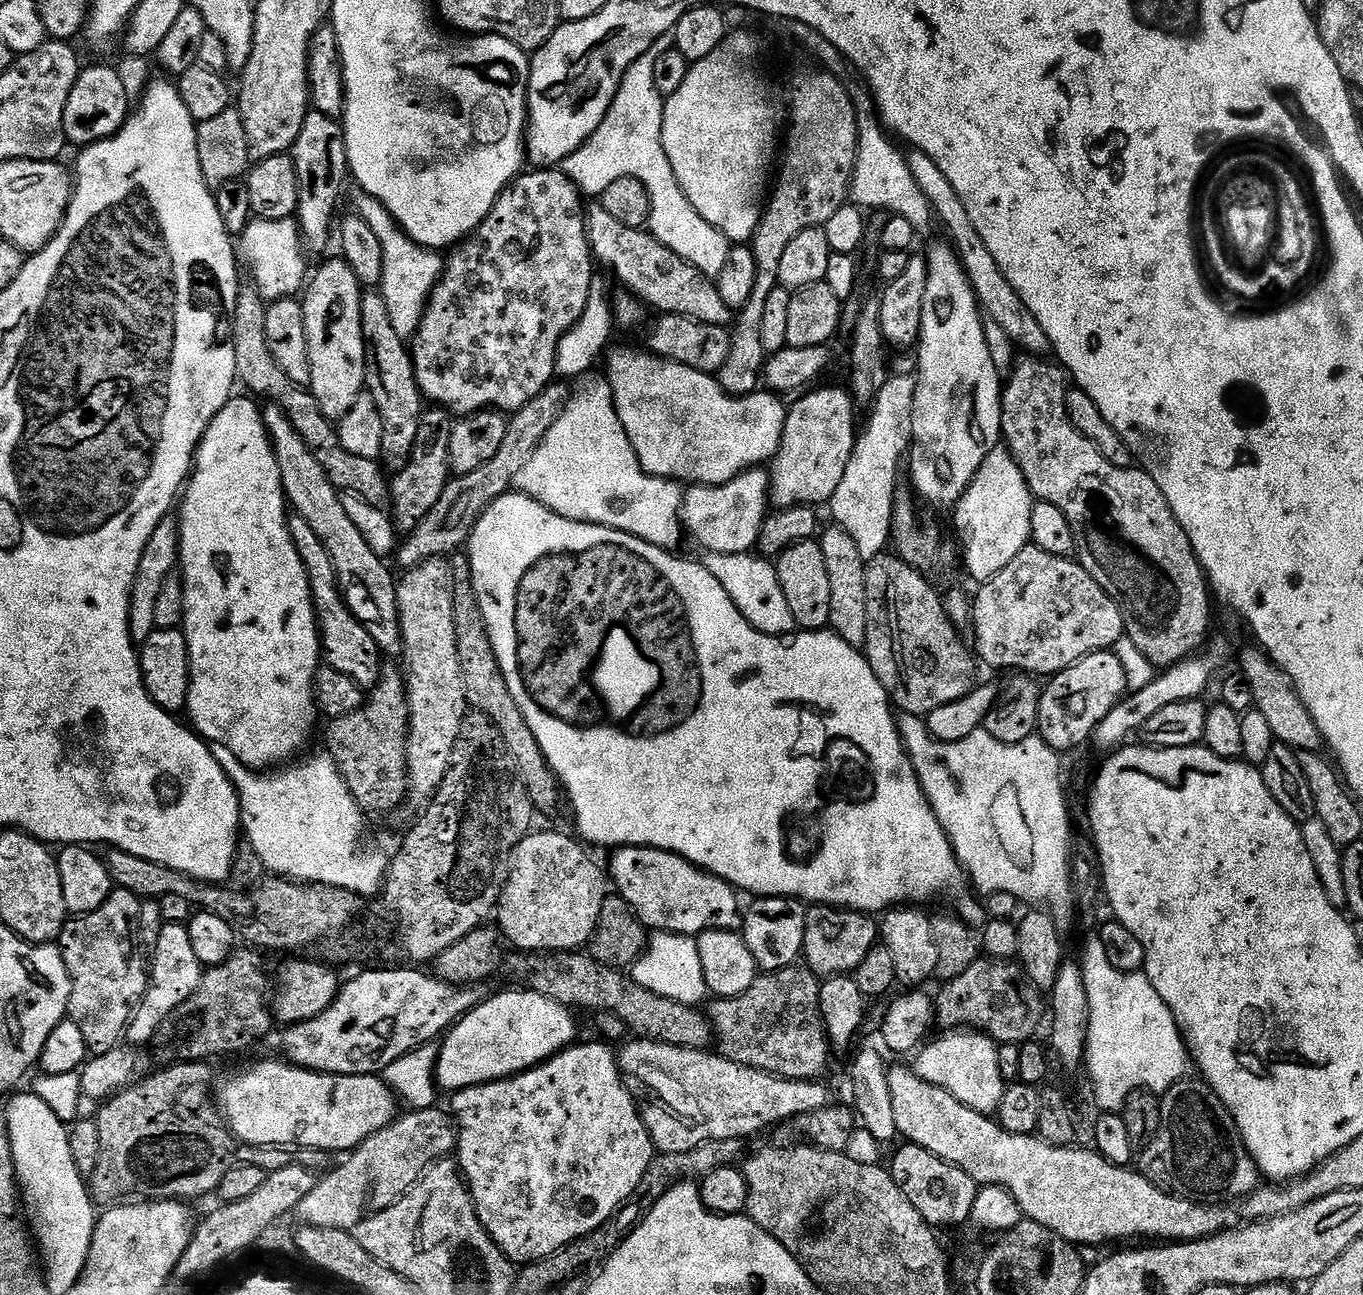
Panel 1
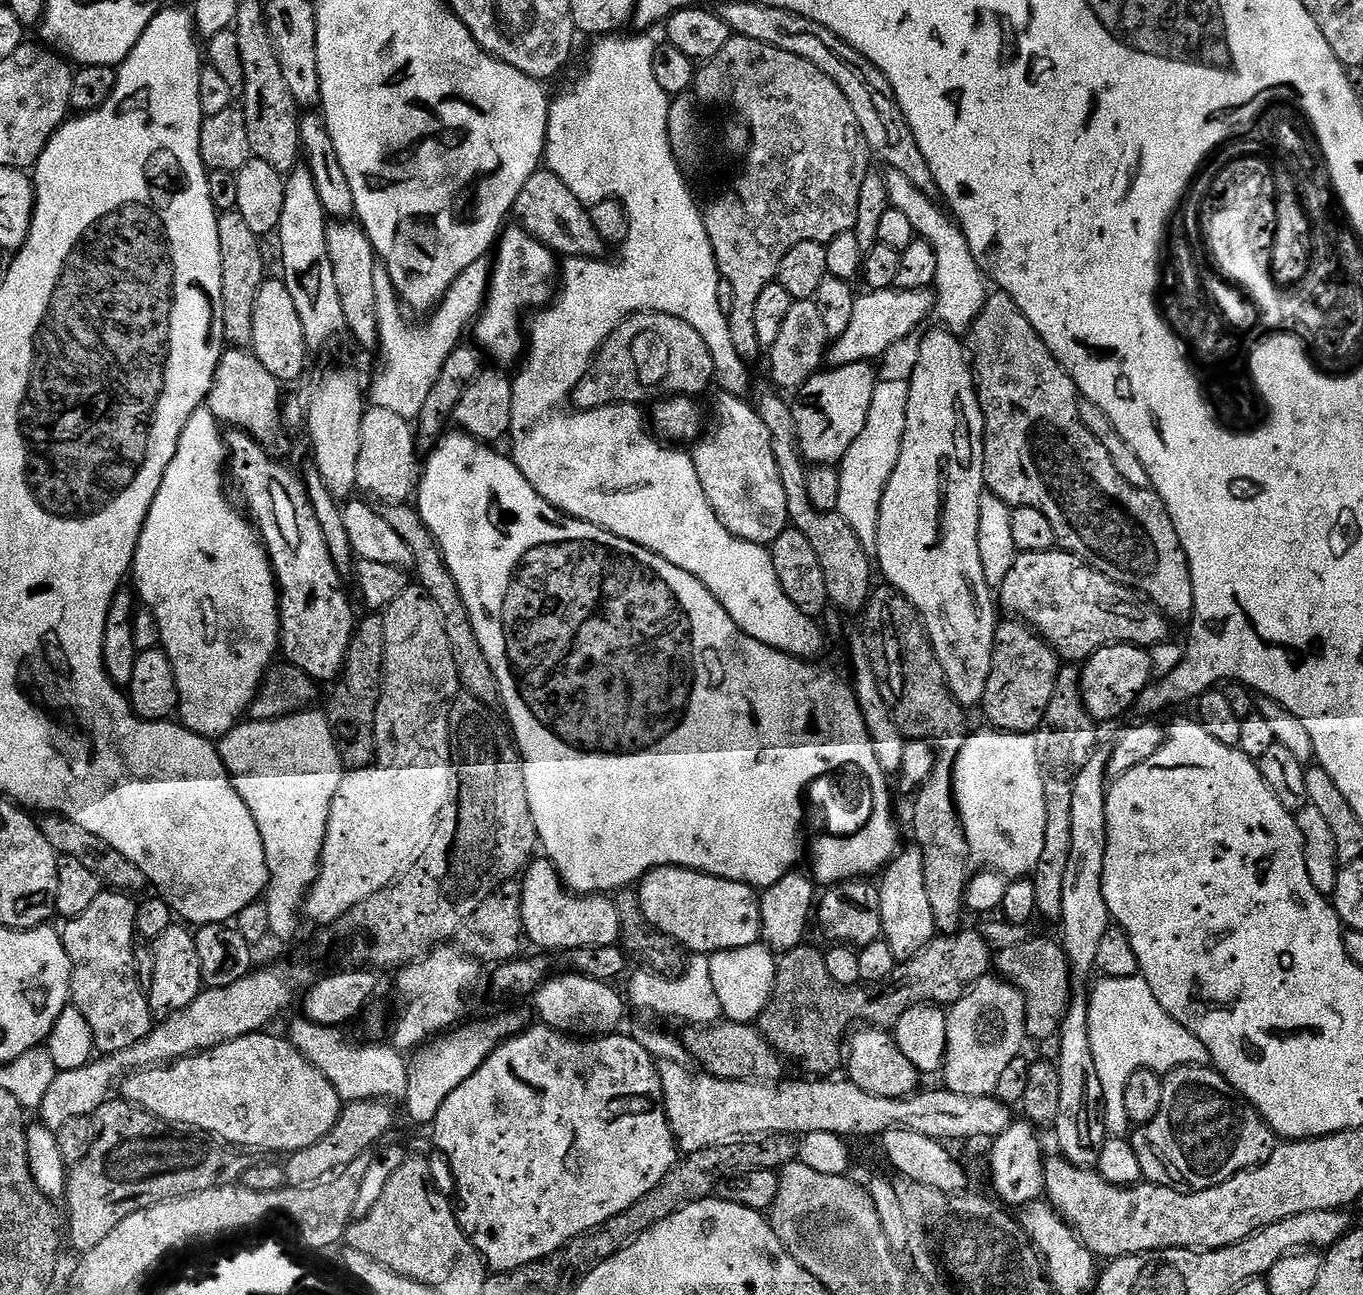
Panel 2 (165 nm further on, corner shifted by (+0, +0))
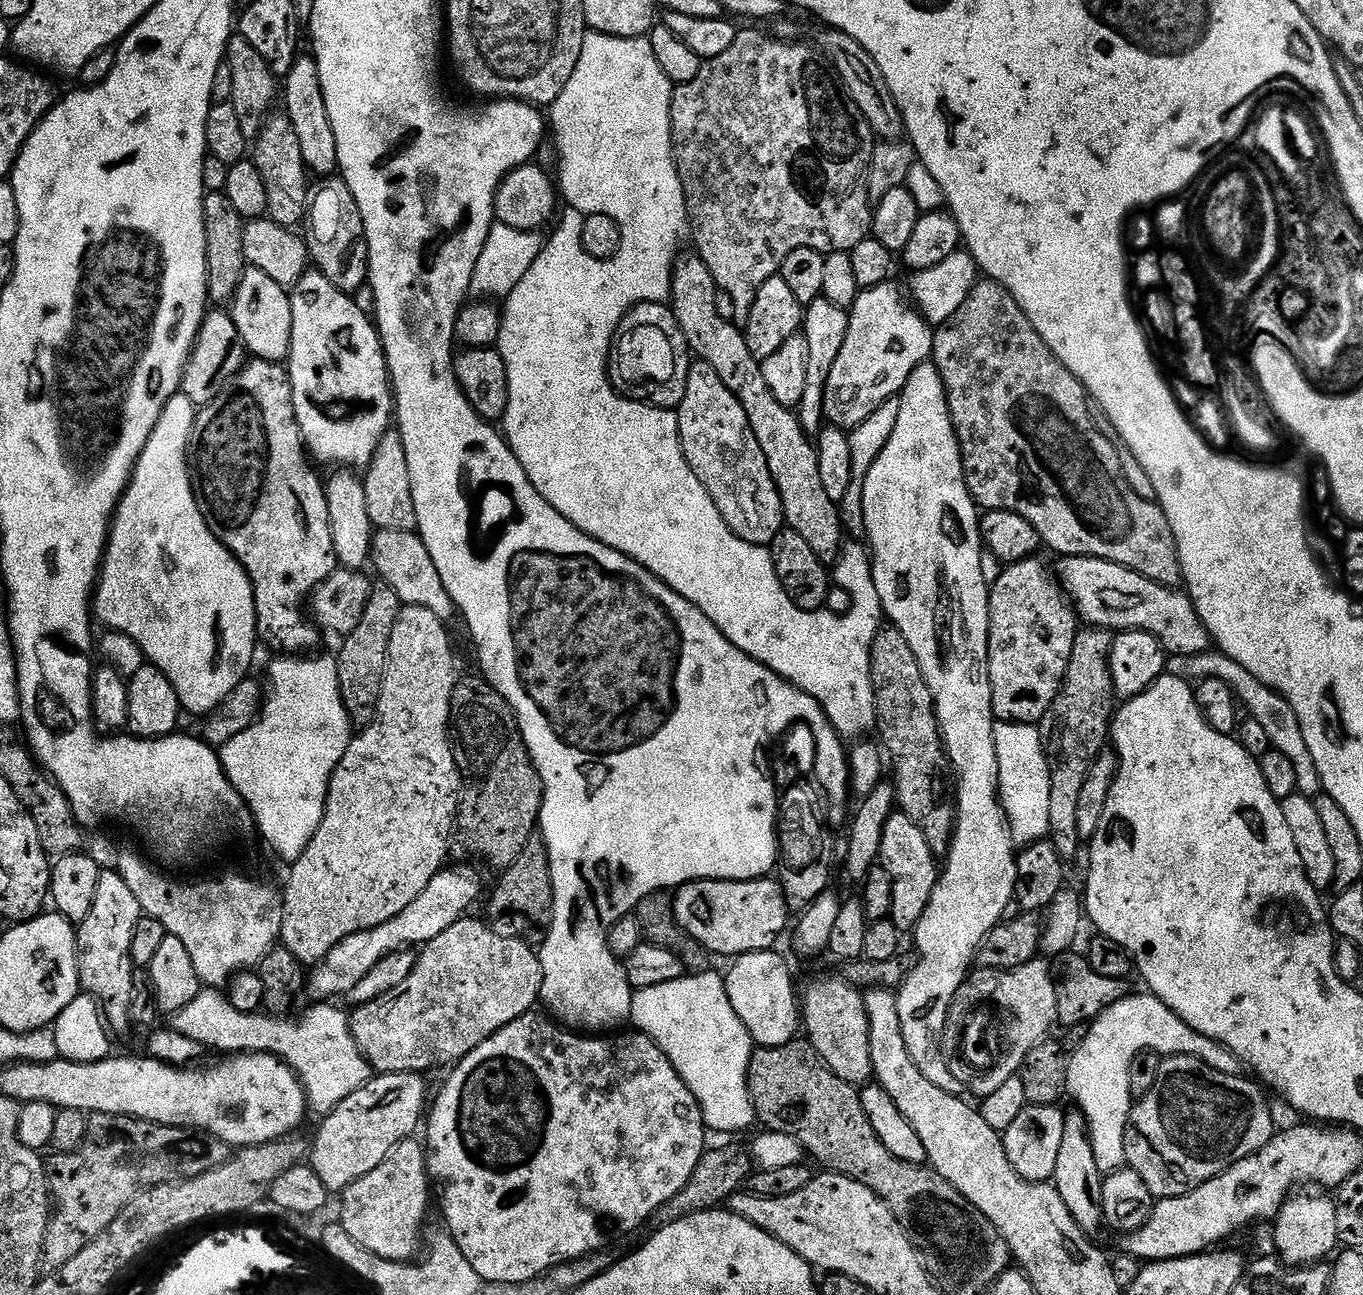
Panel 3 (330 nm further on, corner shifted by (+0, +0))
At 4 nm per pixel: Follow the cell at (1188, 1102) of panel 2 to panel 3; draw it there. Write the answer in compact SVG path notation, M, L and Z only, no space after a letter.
M1169 1056L1161 1059L1160 1070L1163 1075L1161 1075L1158 1082L1154 1082L1154 1090L1150 1090L1150 1094L1139 1097L1133 1103L1132 1113L1128 1115L1128 1125L1126 1126L1127 1167L1134 1169L1140 1175L1142 1182L1146 1182L1146 1186L1153 1197L1163 1198L1166 1196L1181 1196L1182 1194L1186 1194L1190 1190L1194 1190L1198 1186L1210 1182L1210 1178L1222 1174L1227 1168L1234 1166L1234 1162L1242 1162L1242 1158L1254 1154L1258 1150L1262 1150L1262 1146L1266 1146L1272 1140L1274 1135L1274 1127L1272 1128L1272 1108L1268 1105L1267 1098L1264 1097L1265 1089L1255 1079L1252 1079L1253 1081L1247 1080L1247 1075L1244 1074L1239 1076L1222 1074L1222 1070L1214 1070L1214 1066L1206 1066L1206 1062L1202 1062L1193 1056Z

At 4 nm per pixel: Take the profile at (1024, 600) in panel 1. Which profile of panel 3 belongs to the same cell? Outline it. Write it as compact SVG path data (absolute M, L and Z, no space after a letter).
M1065 556L1059 561L1058 580L1062 585L1067 599L1070 601L1077 617L1085 625L1094 628L1107 628L1113 633L1149 632L1158 638L1165 653L1173 656L1189 656L1209 651L1210 637L1194 602L1188 597L1187 591L1167 588L1126 566L1118 566L1109 560L1097 556Z

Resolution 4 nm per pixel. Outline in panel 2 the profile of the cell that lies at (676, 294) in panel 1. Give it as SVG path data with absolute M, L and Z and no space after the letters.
M537 170L522 186L522 194L518 194L514 216L517 216L519 227L524 228L536 240L542 242L552 252L564 258L581 256L584 260L595 260L603 257L606 245L602 234L594 227L592 213L574 194L570 194L570 186L558 178L558 174L547 170Z

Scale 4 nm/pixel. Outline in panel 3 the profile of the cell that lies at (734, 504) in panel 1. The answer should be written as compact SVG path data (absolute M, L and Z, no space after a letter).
M697 359L688 365L688 381L686 394L682 398L676 412L680 445L686 462L690 462L690 470L698 474L698 482L706 486L706 494L714 498L714 506L718 506L718 514L730 526L738 538L751 544L771 545L772 539L785 527L782 498L776 489L774 478L770 474L770 466L766 466L766 454L762 454L762 446L758 446L758 438L754 438L754 430L750 430L750 418L746 418L746 410L742 410L742 402L722 382L718 370L705 360Z

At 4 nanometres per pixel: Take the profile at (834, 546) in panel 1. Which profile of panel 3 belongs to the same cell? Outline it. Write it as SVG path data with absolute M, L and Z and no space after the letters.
M695 254L681 255L672 270L670 307L688 347L699 359L718 370L722 382L726 382L738 402L742 402L742 410L746 410L746 418L750 418L750 430L754 430L754 438L758 438L758 446L762 446L762 454L766 454L766 466L770 466L770 474L782 498L785 525L802 534L810 550L818 554L825 566L832 566L840 556L846 536L840 521L841 509L822 486L815 443L800 425L799 415L774 398L760 369L761 361L750 354L743 331L725 313L725 317L720 313L716 296L718 289L710 270L706 270L706 262Z

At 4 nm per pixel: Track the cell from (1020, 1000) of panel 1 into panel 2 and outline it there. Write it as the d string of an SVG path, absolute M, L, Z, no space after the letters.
M1020 940L1017 944L1008 944L1004 949L997 951L994 956L994 968L1003 979L1013 988L1019 990L1024 998L1024 1015L1026 1017L1026 1032L1033 1041L1039 1042L1057 1035L1060 1023L1068 1009L1068 1002L1074 995L1074 981L1072 968L1068 964L1068 956L1064 953L1063 943L1056 940Z

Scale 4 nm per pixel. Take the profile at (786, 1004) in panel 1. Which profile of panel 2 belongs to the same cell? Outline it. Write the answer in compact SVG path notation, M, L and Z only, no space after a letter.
M967 930L936 935L918 954L899 961L888 980L863 986L836 984L826 970L824 952L808 947L795 948L779 957L772 997L761 1010L758 1027L785 1061L797 1060L808 1071L805 1073L816 1078L835 1073L832 1071L839 1064L841 1067L846 1037L855 1020L864 1020L860 1022L873 1028L891 1029L911 1008L957 1004L994 968L994 948L978 933Z

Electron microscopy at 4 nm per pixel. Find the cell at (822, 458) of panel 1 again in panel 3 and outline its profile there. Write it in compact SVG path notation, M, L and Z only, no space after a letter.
M895 282L865 288L857 296L848 312L846 342L842 342L842 350L838 350L838 358L834 358L834 370L830 370L830 378L826 378L824 415L829 425L851 430L866 422L866 418L870 418L878 406L899 397L910 374L914 374L917 366L931 357L933 325L911 303L908 304L904 304L904 296Z

